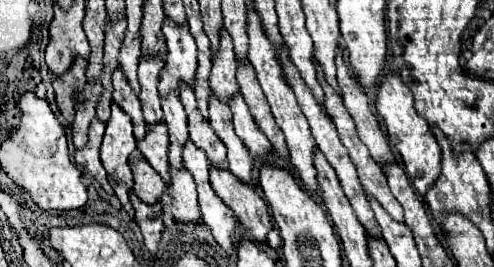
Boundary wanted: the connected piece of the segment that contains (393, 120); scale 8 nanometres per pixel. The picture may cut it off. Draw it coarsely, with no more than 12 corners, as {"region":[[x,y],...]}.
{"region":[[395,72],[375,108],[421,196],[441,176],[441,146]]}

